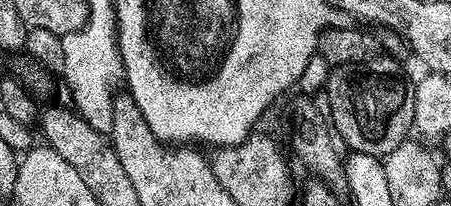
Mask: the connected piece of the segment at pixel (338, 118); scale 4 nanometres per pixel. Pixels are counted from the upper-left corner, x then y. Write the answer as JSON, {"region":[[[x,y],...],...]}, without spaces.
{"region":[[[386,58],[333,68],[326,81],[324,96],[330,106],[329,122],[333,134],[339,140],[342,138],[351,152],[385,157],[408,139],[414,126],[413,90],[407,87],[406,91],[401,65],[394,59]]]}

